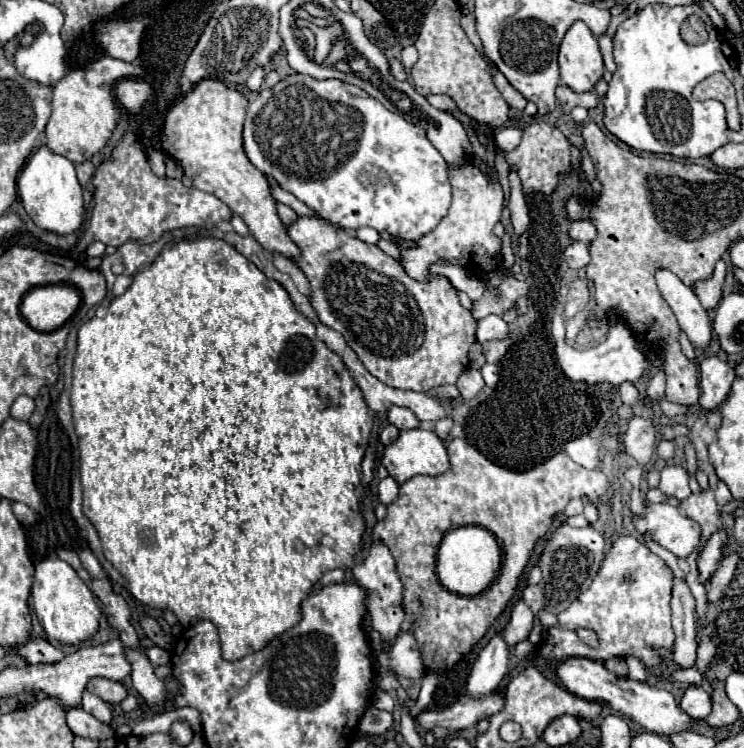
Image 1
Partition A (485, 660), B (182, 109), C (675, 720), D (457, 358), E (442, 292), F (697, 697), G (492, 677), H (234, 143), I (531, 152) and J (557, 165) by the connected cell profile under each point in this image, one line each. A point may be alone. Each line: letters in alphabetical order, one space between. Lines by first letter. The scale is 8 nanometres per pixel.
A G
B H
C
D E
F
I J

